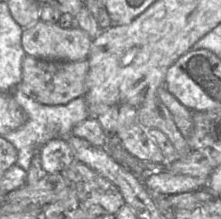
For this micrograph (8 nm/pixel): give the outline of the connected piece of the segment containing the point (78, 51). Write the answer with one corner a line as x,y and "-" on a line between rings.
37,21
23,30
21,43
28,56
76,62
87,59
92,40
77,26
64,28
55,23

